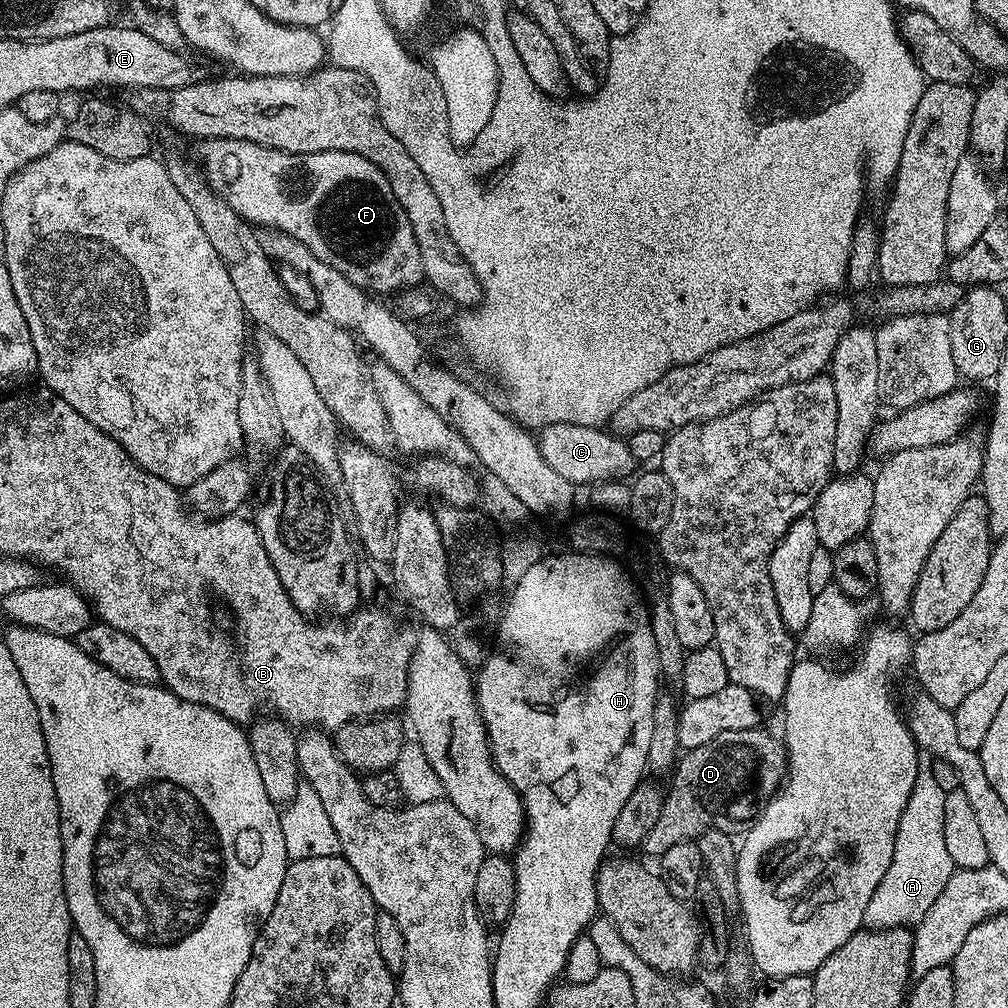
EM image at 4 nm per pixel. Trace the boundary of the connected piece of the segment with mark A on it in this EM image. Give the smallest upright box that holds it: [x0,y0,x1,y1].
[865,754,957,929]

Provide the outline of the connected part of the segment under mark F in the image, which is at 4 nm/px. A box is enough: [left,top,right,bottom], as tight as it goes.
[195,138,424,294]

